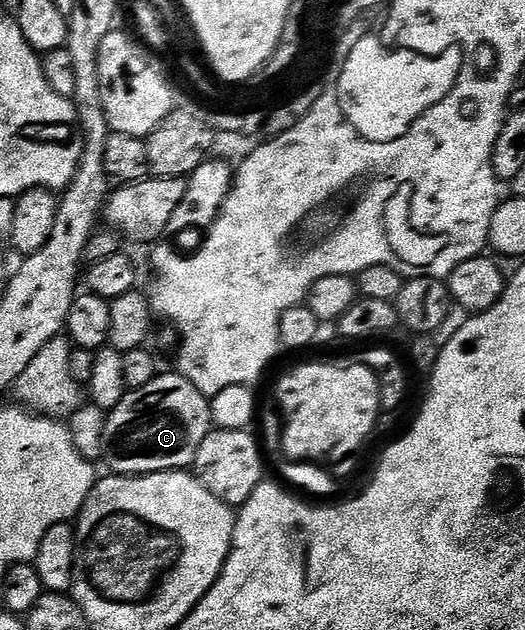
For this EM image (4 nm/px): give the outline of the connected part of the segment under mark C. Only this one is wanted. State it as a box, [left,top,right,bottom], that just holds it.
[103,374,212,476]

